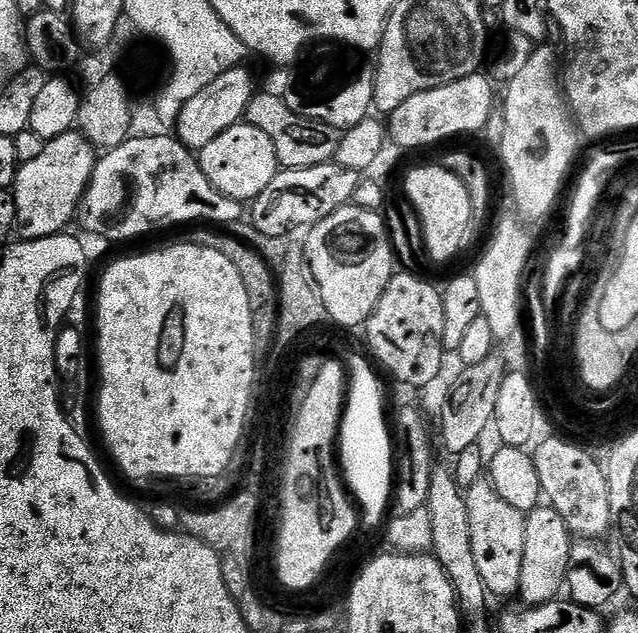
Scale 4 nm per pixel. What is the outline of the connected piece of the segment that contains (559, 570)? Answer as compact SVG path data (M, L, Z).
M539 506L525 519L523 561L517 595L522 596L523 605L533 606L553 600L563 591L570 569L572 535L564 519L551 506Z

